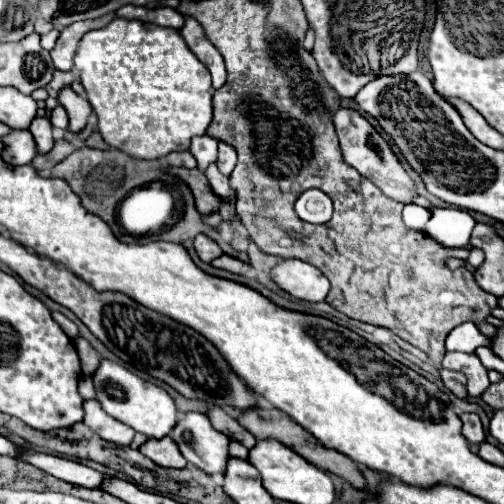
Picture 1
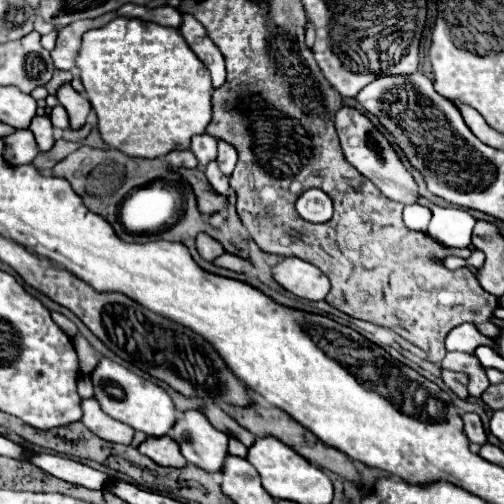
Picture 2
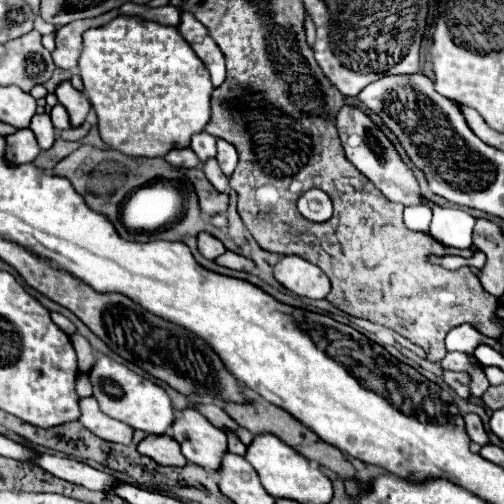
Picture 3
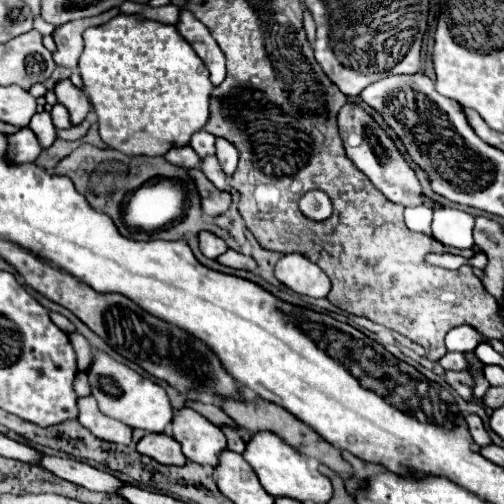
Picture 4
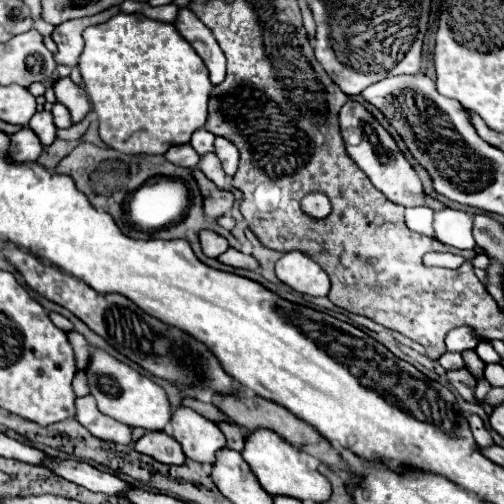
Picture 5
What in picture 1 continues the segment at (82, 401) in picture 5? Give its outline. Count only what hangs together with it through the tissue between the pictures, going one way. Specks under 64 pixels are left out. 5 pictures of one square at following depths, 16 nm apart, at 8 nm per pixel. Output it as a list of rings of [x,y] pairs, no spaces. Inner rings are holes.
[[[84,400],[84,424],[88,428],[92,428],[100,438],[108,440],[108,442],[114,442],[114,444],[124,444],[128,446],[134,438],[134,430],[122,422],[118,422],[116,418],[108,416],[98,400]]]

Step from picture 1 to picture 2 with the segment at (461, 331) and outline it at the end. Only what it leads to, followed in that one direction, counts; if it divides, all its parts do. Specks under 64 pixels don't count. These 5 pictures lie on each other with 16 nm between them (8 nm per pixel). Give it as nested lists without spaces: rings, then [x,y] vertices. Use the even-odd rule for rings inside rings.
[[[460,324],[446,336],[446,350],[474,352],[474,348],[480,344],[490,344],[490,338],[482,336],[474,324]]]

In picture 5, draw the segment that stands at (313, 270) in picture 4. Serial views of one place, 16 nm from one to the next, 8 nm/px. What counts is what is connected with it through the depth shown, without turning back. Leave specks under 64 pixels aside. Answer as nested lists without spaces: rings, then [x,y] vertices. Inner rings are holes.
[[[300,250],[282,254],[276,262],[276,276],[302,294],[326,296],[330,290],[328,274],[320,268],[320,264],[316,264],[316,260],[312,260],[312,256]]]

